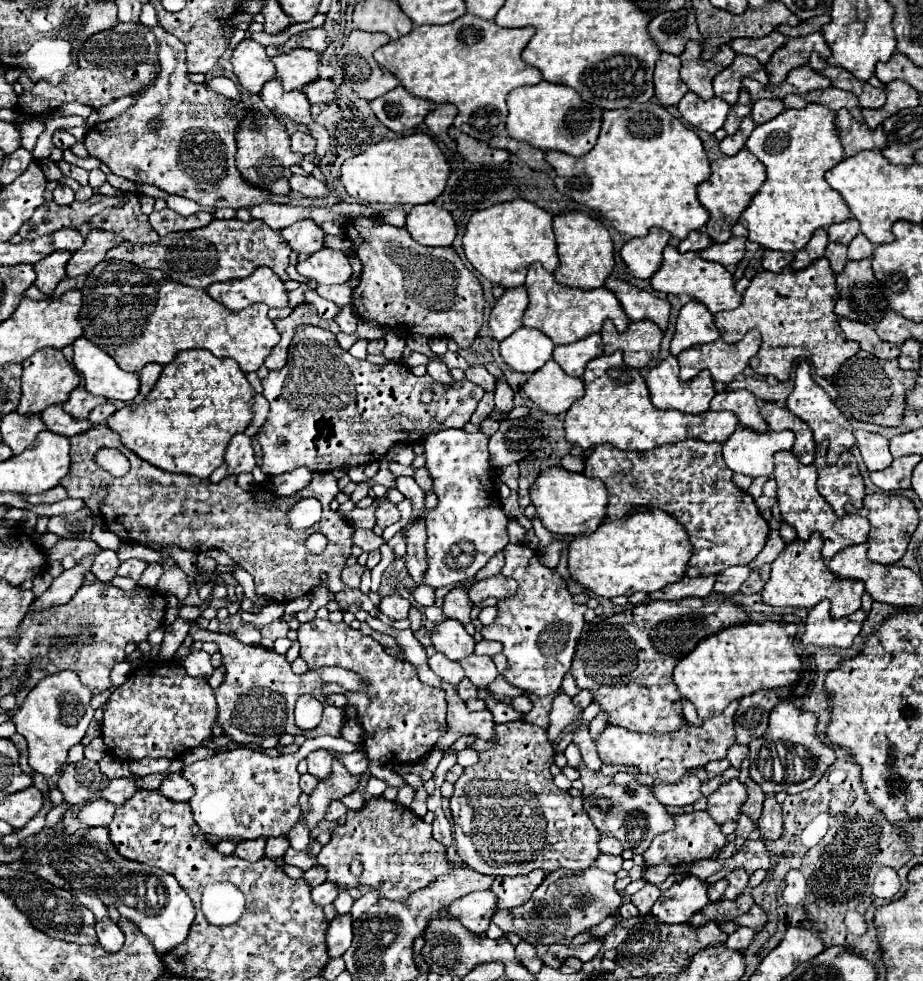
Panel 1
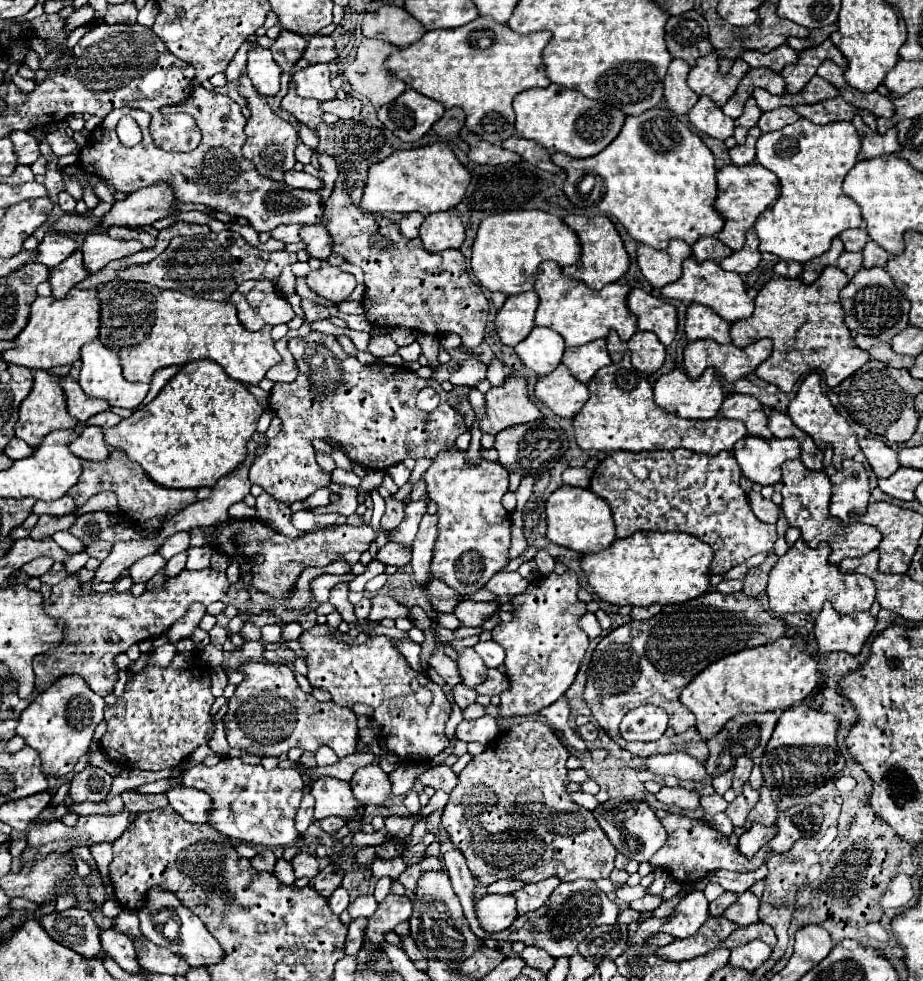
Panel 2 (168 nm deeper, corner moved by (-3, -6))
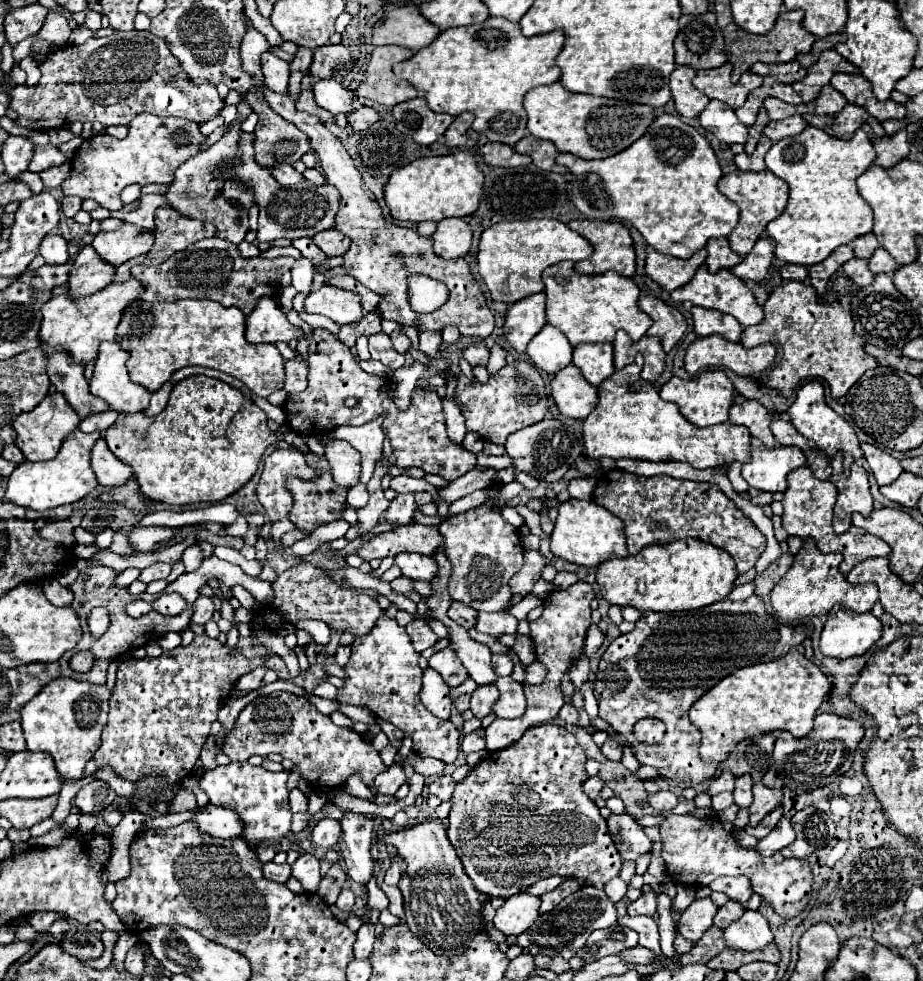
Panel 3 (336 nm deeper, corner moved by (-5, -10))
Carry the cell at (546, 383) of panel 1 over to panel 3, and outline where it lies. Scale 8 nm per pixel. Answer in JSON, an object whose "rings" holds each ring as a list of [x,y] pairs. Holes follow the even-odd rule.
{"rings":[[[570,364],[554,376],[552,398],[564,416],[584,420],[598,404],[598,388],[588,384],[580,368]]]}

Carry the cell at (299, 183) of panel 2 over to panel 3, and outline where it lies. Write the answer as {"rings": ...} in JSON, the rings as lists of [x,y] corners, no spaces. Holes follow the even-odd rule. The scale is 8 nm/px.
{"rings":[[[290,164],[274,166],[274,168],[270,168],[270,172],[272,172],[272,176],[274,176],[282,186],[292,186],[292,184],[296,184],[296,182],[304,180],[304,176],[302,176],[302,174],[298,174]]]}

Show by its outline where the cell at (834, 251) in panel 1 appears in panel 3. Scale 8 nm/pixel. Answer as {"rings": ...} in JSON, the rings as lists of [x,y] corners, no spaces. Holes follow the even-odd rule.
{"rings":[[[852,258],[848,260],[844,266],[842,266],[842,272],[846,276],[850,276],[858,286],[868,286],[874,282],[874,274],[870,272],[868,268],[868,260],[858,260],[858,258]]]}

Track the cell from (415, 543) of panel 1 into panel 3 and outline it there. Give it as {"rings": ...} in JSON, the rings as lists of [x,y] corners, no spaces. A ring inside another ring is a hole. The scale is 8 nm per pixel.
{"rings":[[[454,602],[450,606],[450,610],[448,610],[448,618],[454,620],[456,624],[460,624],[466,630],[470,630],[470,628],[476,626],[476,616],[478,616],[478,612],[472,610],[470,606],[464,606],[462,602]]]}

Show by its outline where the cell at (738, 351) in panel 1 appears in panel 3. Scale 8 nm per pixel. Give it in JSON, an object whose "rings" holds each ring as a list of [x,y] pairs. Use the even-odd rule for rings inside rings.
{"rings":[[[712,334],[712,336],[696,338],[690,344],[690,348],[686,352],[686,358],[684,358],[684,368],[690,376],[694,376],[694,374],[698,374],[700,370],[706,370],[706,368],[728,368],[738,376],[752,376],[752,374],[764,372],[772,364],[774,356],[776,356],[776,348],[772,344],[762,344],[762,346],[756,346],[756,348],[748,350],[738,342],[730,342],[720,334]]]}

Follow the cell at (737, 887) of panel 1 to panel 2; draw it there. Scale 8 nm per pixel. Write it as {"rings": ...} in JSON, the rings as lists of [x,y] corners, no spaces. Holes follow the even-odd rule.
{"rings":[[[752,890],[738,894],[738,900],[724,912],[724,916],[740,926],[758,922],[758,898]]]}

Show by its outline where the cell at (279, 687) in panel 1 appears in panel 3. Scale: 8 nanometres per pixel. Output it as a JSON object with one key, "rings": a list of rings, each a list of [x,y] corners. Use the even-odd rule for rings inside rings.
{"rings":[[[276,692],[276,696],[260,696],[248,704],[240,712],[236,726],[228,734],[222,750],[232,762],[242,762],[250,756],[266,758],[268,754],[280,754],[282,758],[292,760],[308,784],[318,786],[320,782],[320,788],[316,790],[320,794],[344,786],[352,774],[360,774],[362,782],[372,790],[372,794],[376,794],[372,788],[374,778],[386,770],[378,750],[374,750],[374,746],[364,736],[352,728],[336,726],[306,698],[298,698],[288,692]]]}

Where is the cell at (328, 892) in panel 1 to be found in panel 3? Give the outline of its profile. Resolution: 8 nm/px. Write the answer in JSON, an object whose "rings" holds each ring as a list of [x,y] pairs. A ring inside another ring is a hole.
{"rings":[[[342,890],[338,900],[336,900],[336,906],[342,910],[342,912],[352,912],[352,906],[354,906],[354,894],[350,890]]]}

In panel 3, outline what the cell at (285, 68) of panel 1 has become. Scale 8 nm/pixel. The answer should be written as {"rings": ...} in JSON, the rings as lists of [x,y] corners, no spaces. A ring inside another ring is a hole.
{"rings":[[[336,78],[316,82],[314,84],[314,98],[316,98],[318,106],[322,106],[324,110],[328,110],[332,114],[354,110],[354,106],[352,106],[354,96]]]}

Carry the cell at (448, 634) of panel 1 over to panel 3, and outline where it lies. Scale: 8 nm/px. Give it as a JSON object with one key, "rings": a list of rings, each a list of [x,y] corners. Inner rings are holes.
{"rings":[[[482,686],[478,688],[476,692],[472,692],[472,698],[470,698],[470,710],[474,712],[476,718],[484,718],[492,712],[492,706],[498,698],[498,688],[496,686]]]}

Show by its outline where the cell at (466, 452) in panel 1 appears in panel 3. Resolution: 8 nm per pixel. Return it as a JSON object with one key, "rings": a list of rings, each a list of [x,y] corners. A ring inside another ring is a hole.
{"rings":[[[510,482],[500,488],[488,488],[486,492],[492,496],[490,502],[472,508],[464,514],[452,516],[444,520],[438,528],[446,540],[446,556],[454,566],[450,596],[462,604],[468,604],[474,610],[498,612],[498,610],[508,610],[512,606],[510,578],[522,566],[524,548],[520,536],[516,536],[516,528],[500,516],[500,508],[496,506],[496,502],[506,502],[518,496],[522,492],[522,484]]]}

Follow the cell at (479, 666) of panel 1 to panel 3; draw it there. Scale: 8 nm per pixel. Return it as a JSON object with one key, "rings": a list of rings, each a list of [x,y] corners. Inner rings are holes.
{"rings":[[[510,676],[498,678],[496,682],[500,690],[500,700],[494,706],[494,714],[498,718],[518,718],[526,712],[526,698],[522,694],[522,686],[514,682]]]}

